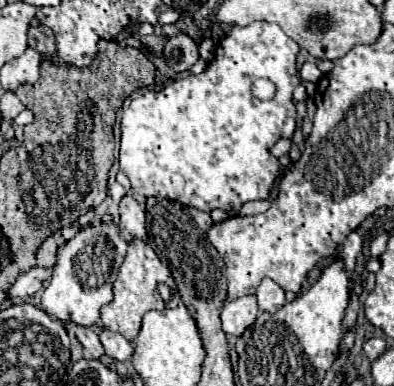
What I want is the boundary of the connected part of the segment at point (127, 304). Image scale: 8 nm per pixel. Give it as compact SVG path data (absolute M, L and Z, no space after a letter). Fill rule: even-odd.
M133 239L127 247L125 259L123 259L119 273L117 273L117 279L113 283L113 295L115 295L113 301L101 309L103 327L115 329L131 341L137 337L137 333L141 329L141 319L147 311L175 307L179 301L179 293L177 293L177 287L175 287L175 281L173 281L169 267L163 265L159 261L159 257L155 255L155 251L139 239ZM161 293L167 293L167 303Z

